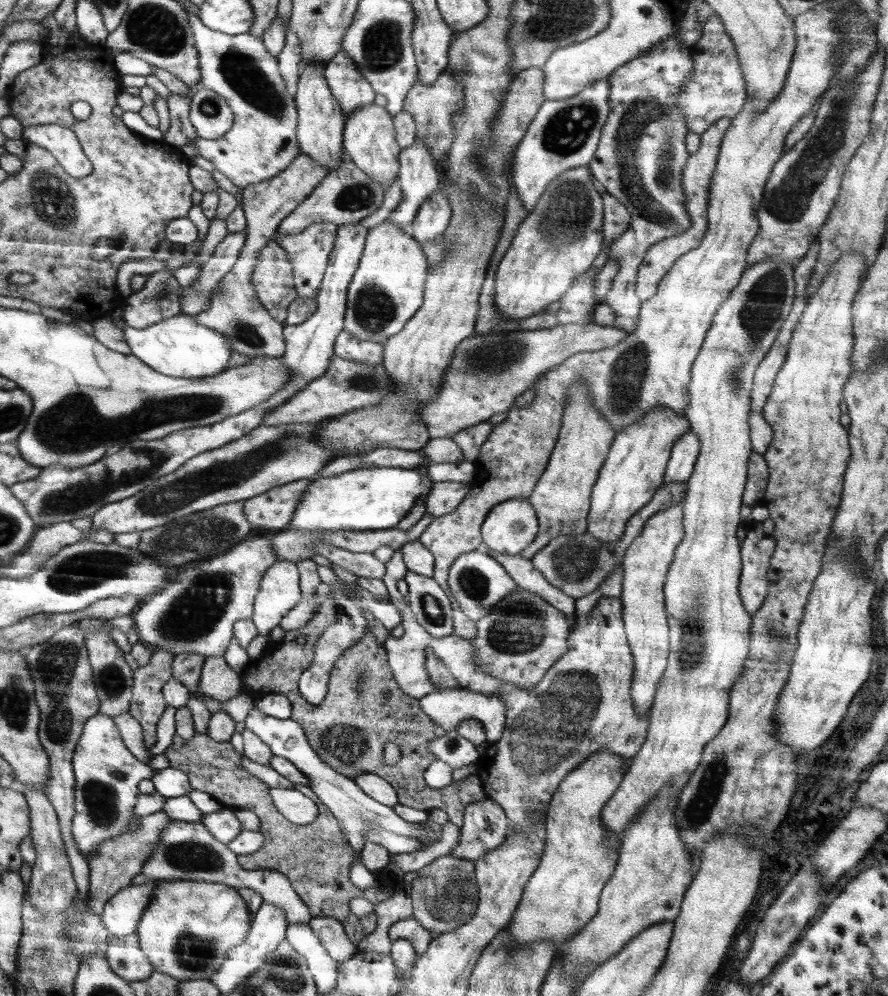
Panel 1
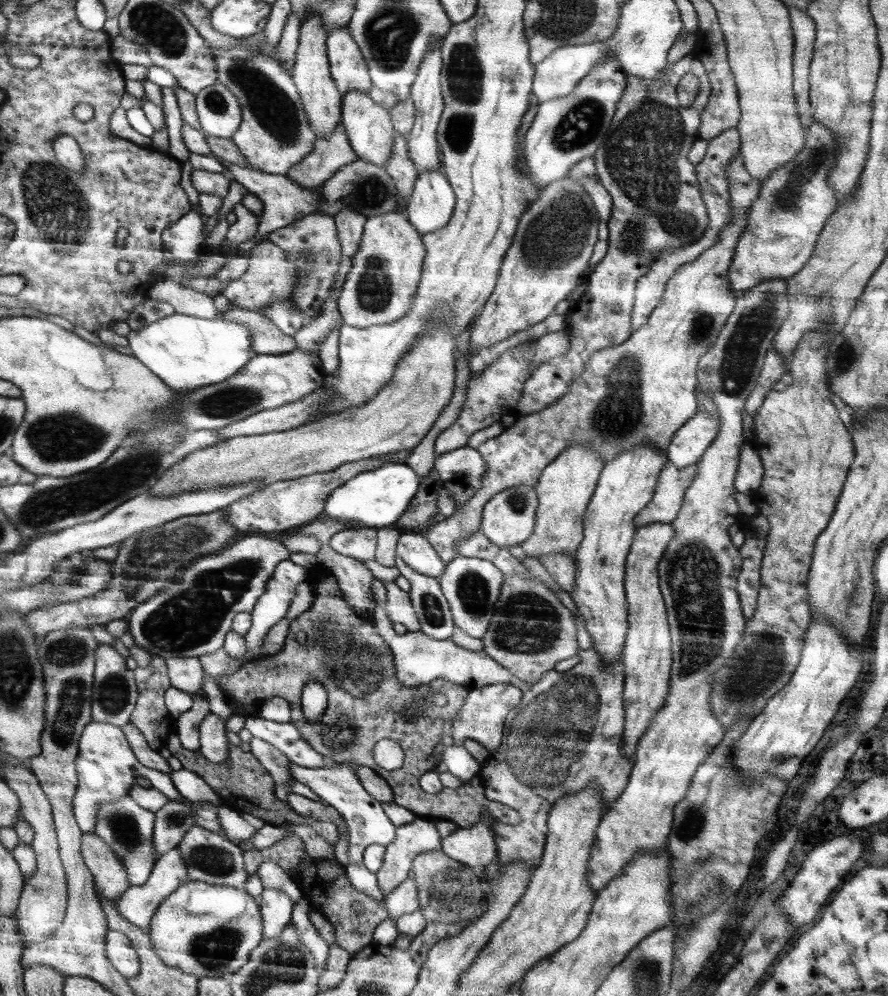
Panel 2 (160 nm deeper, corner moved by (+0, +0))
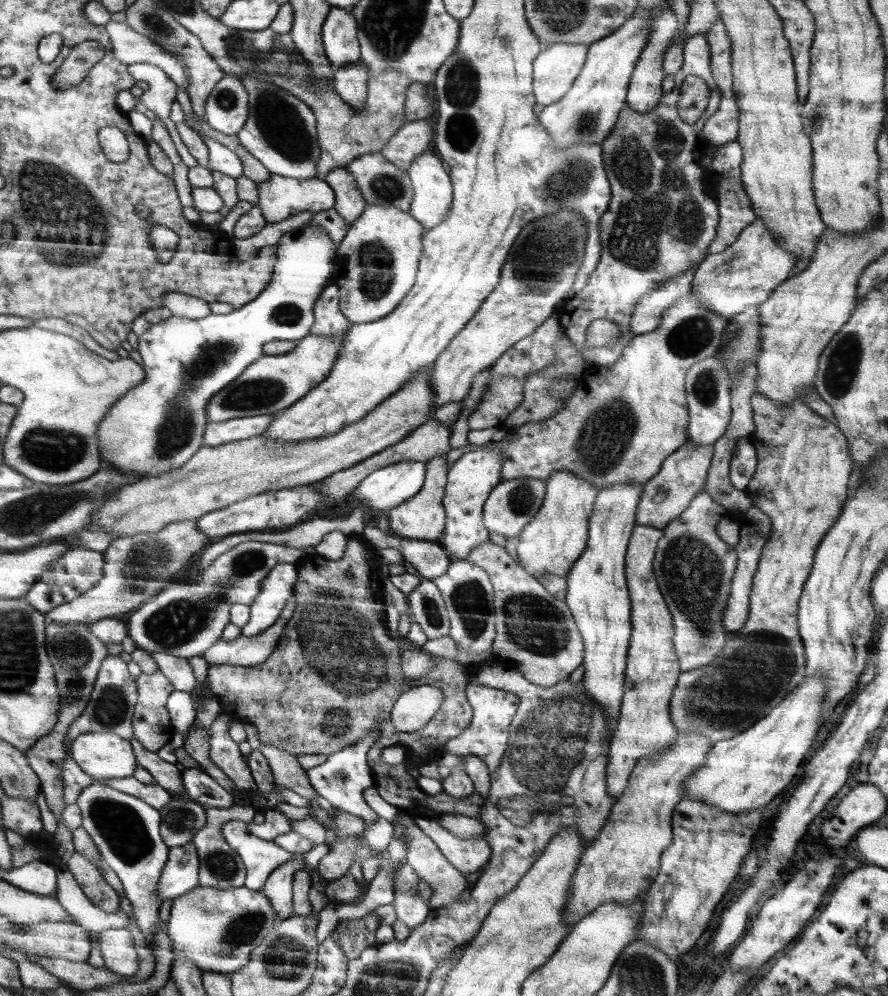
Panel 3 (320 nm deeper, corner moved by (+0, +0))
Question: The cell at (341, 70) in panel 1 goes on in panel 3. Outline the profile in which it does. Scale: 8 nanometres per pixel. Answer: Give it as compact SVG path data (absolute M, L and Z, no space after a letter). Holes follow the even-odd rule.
M332 6L322 27L325 55L338 70L344 65L361 62L357 22L350 10Z

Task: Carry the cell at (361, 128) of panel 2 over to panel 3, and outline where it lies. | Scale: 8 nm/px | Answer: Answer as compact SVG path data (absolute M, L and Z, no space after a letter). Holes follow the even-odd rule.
M360 61L344 65L334 73L333 89L346 104L361 111L368 96L369 77L367 66Z

